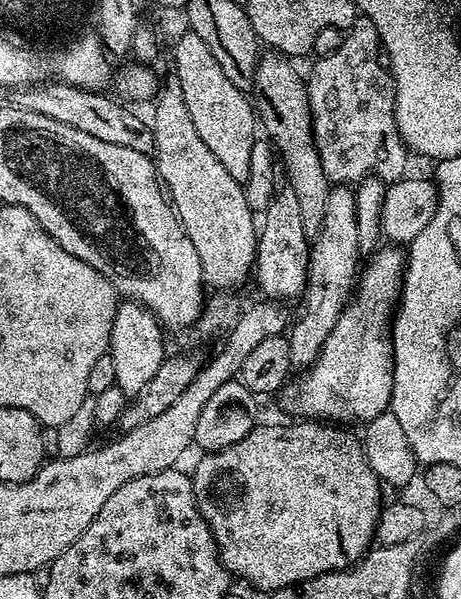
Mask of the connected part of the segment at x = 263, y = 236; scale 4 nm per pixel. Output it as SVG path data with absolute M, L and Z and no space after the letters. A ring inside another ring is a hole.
M286 186L276 187L275 197L262 213L261 223L257 228L255 242L255 267L254 279L259 279L259 288L264 292L266 299L271 302L298 301L307 288L307 269L311 267L311 244L305 234L305 225L301 222L301 210L297 206L297 197L293 190Z

